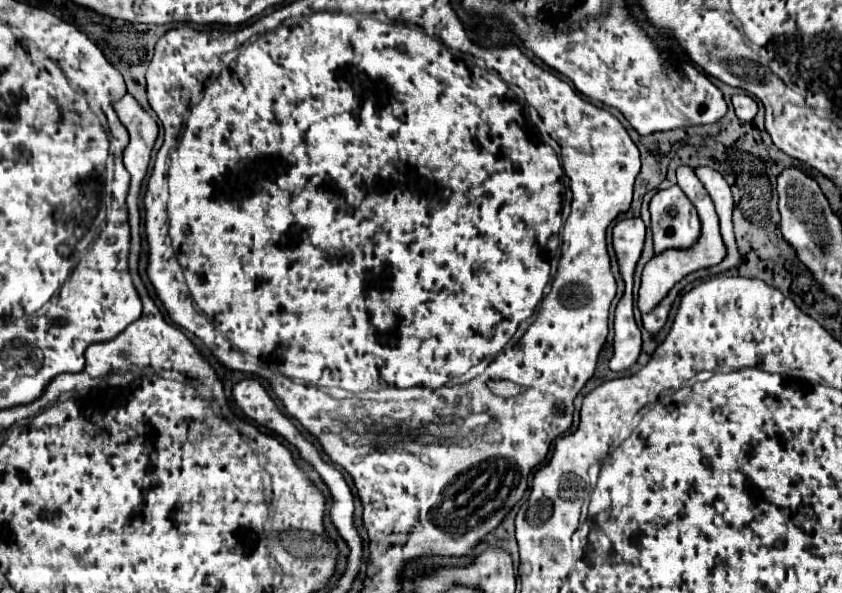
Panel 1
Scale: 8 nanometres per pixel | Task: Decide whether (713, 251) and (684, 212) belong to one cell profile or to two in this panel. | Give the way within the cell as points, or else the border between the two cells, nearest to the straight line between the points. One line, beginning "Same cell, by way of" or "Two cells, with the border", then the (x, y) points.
Two cells, with the border (655, 254), (660, 254), (666, 249), (685, 249), (691, 247), (701, 235), (698, 209), (692, 205), (690, 199), (686, 197), (686, 194), (677, 185)

